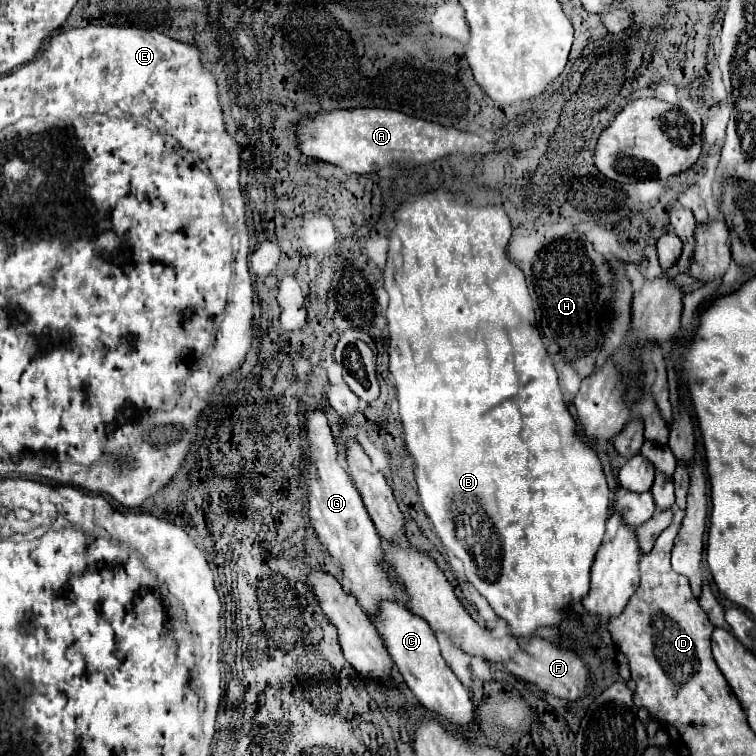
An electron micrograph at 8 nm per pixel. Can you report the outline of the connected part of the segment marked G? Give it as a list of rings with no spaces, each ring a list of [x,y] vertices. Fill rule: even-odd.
[[[308,410],[306,418],[306,456],[308,456],[308,516],[320,538],[328,548],[330,556],[340,564],[344,578],[348,580],[350,594],[356,596],[360,608],[376,618],[380,614],[380,602],[394,600],[398,604],[408,602],[406,588],[394,578],[394,568],[386,566],[384,550],[380,546],[380,536],[370,520],[360,492],[354,488],[352,478],[336,460],[336,444],[322,410]]]

